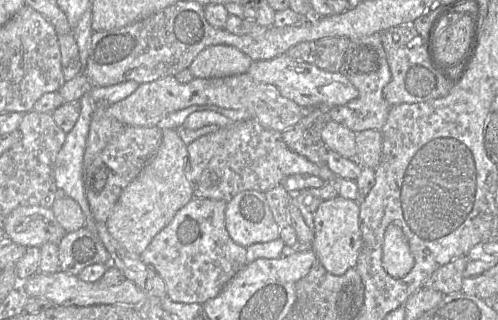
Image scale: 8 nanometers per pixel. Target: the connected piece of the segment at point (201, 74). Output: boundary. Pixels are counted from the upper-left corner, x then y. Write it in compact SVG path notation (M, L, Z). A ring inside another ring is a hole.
M217 44L204 48L189 66L194 78L218 78L246 73L251 58L238 48Z

